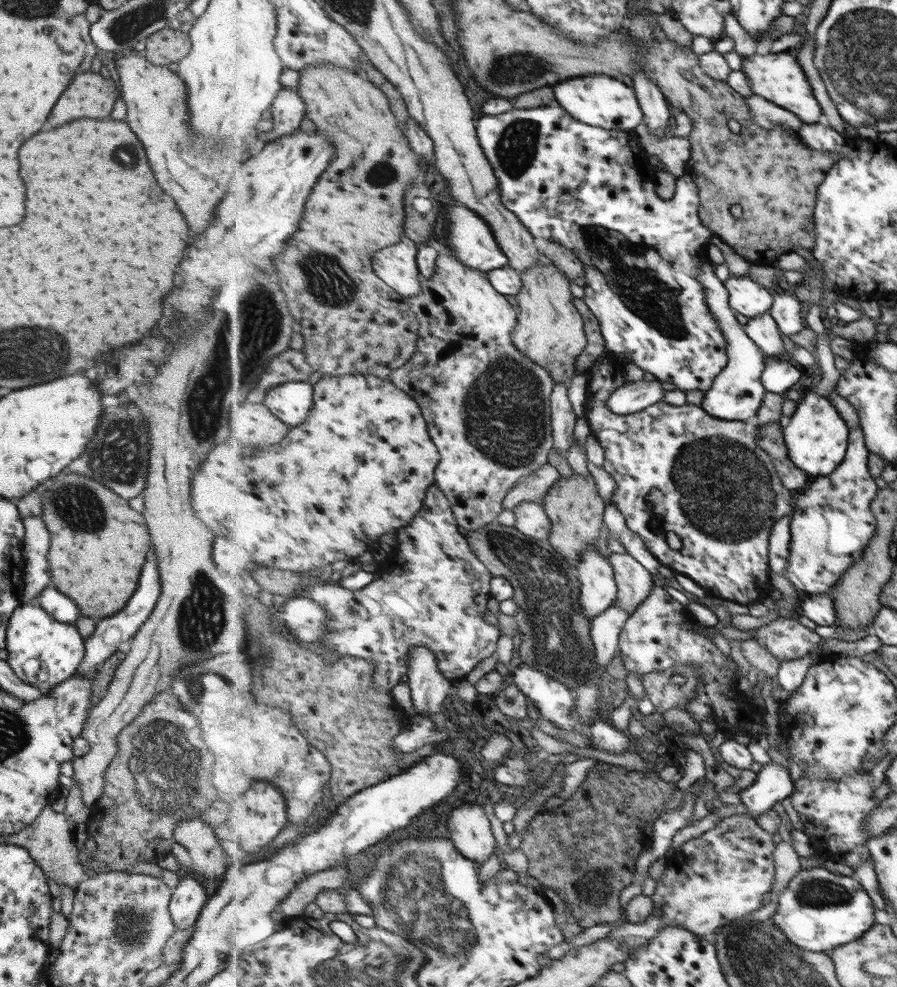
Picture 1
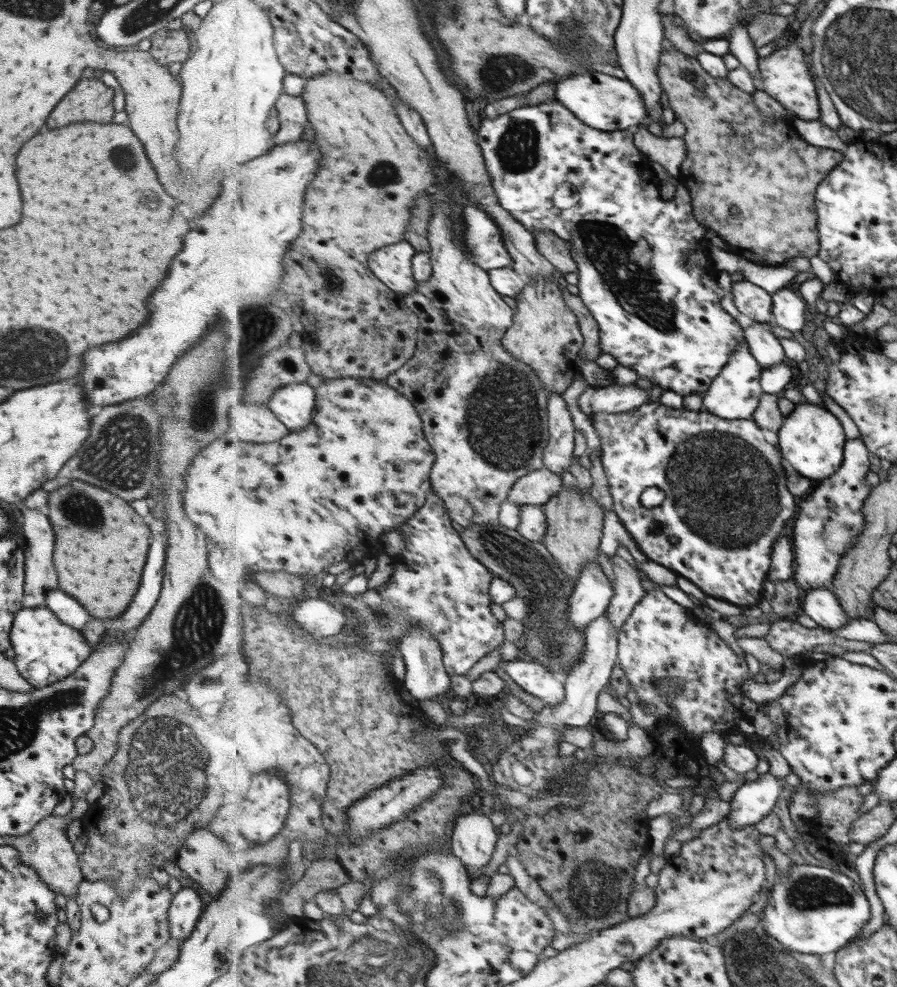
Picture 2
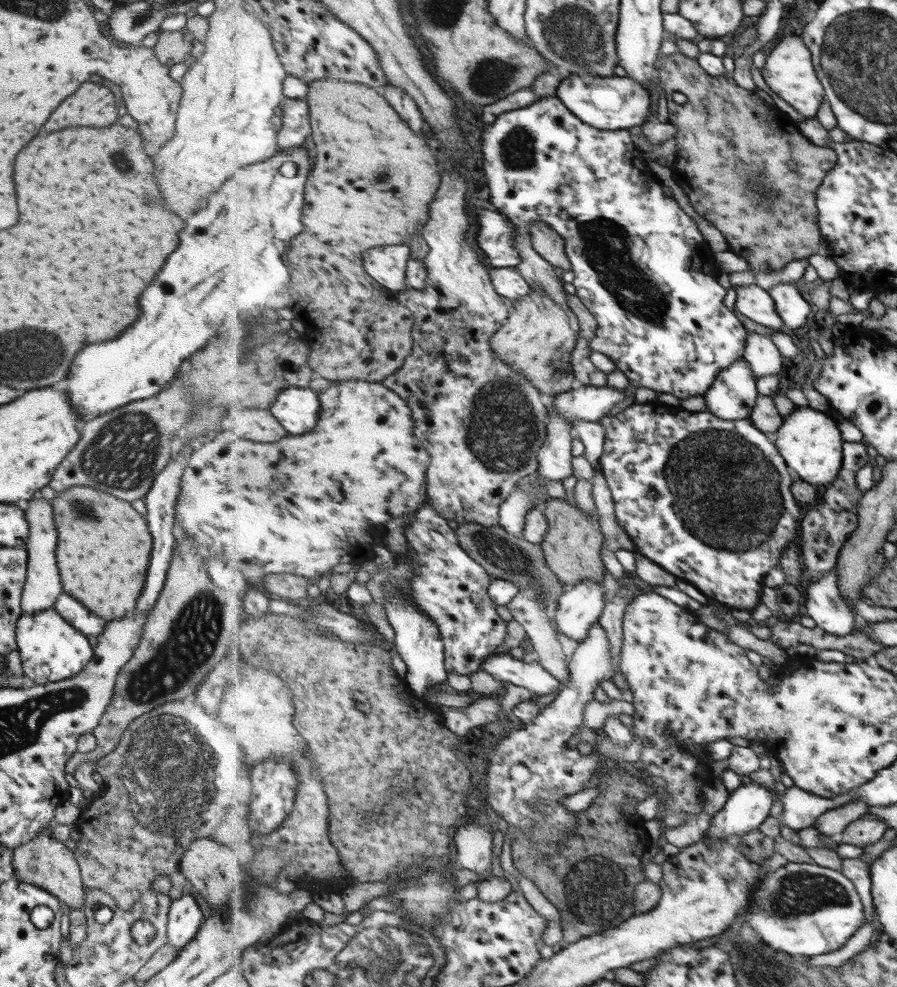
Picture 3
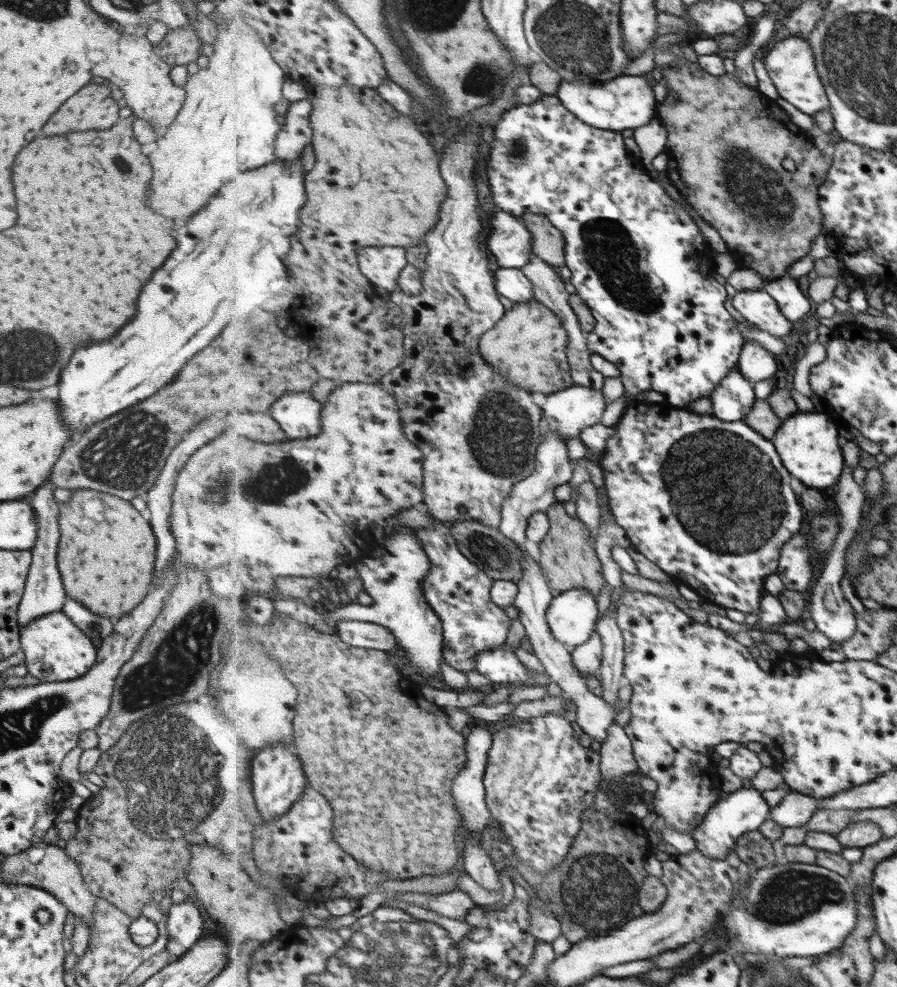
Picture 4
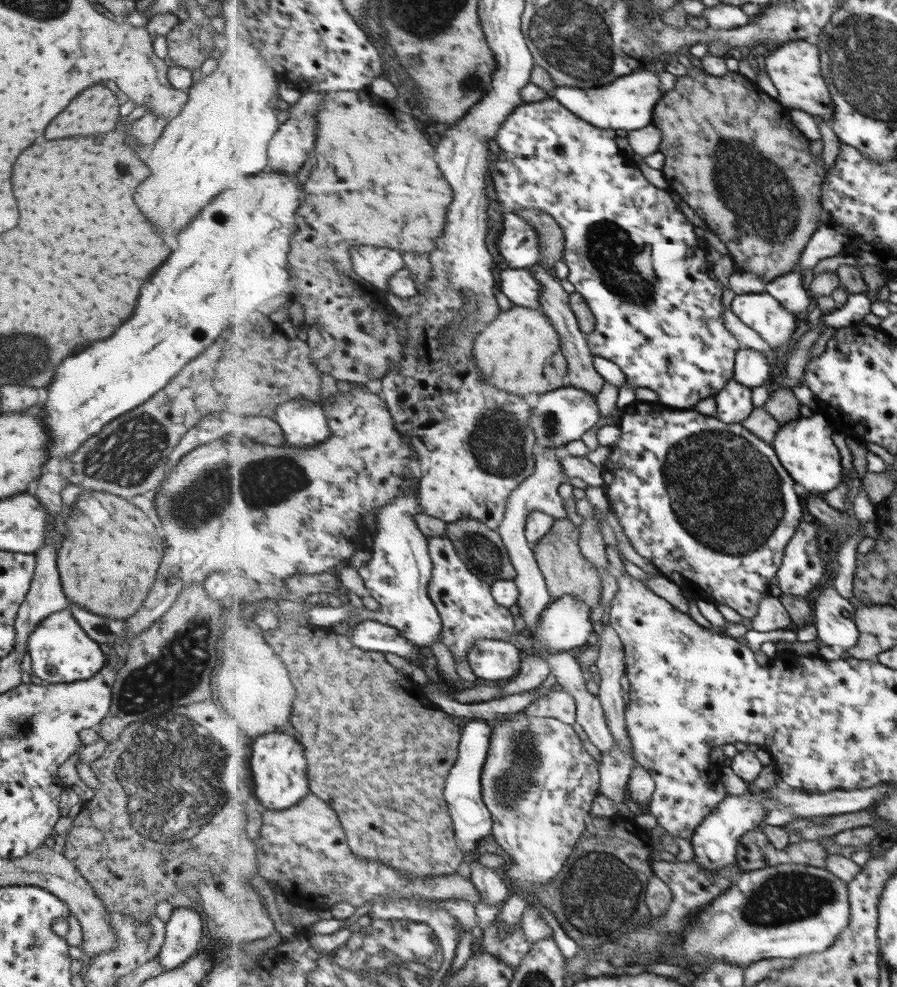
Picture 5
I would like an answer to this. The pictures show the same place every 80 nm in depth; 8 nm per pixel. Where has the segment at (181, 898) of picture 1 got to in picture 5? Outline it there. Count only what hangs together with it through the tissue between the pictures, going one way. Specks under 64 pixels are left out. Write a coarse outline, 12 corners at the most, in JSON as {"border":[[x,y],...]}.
{"border":[[174,908],[158,956],[178,968],[206,942],[203,916]]}

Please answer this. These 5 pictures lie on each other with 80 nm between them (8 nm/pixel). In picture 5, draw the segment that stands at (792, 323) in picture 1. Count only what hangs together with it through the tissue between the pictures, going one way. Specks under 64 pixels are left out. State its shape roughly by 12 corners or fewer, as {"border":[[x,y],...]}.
{"border":[[796,270],[769,282],[767,291],[796,314],[814,299]]}

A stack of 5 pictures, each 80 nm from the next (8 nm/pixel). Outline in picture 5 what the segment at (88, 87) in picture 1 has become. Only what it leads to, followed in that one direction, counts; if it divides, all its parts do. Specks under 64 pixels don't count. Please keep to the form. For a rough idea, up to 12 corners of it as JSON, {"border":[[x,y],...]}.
{"border":[[105,84],[80,92],[44,130],[48,140],[110,132],[120,121]]}

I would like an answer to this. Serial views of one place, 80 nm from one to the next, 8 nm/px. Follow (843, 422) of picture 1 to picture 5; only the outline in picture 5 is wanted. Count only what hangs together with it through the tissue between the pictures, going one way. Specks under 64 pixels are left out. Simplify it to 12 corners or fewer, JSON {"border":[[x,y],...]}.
{"border":[[824,413],[781,427],[773,444],[810,493],[845,480],[839,428]]}

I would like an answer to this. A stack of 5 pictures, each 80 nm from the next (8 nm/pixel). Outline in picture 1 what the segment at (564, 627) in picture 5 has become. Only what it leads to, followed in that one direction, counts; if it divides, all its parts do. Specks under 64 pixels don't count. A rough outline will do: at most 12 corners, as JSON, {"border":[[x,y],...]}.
{"border":[[598,546],[576,570],[580,604],[594,619],[620,599],[616,568]]}

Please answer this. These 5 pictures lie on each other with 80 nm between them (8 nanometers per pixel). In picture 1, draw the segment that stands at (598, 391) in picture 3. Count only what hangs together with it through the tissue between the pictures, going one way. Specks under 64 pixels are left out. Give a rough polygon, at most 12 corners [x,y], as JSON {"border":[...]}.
{"border":[[629,382],[609,405],[622,415],[646,411],[666,400],[666,382]]}

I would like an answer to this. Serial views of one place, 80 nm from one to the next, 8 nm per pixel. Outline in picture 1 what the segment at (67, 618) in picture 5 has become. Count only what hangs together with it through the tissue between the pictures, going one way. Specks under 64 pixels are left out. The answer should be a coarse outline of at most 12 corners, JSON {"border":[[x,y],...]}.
{"border":[[18,605],[6,629],[14,674],[49,692],[82,664],[74,624]]}

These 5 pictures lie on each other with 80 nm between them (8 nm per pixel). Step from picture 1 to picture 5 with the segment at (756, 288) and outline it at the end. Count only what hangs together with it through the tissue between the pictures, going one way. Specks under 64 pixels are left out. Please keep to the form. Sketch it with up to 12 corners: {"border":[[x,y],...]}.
{"border":[[768,291],[738,295],[733,311],[776,351],[798,315]]}

